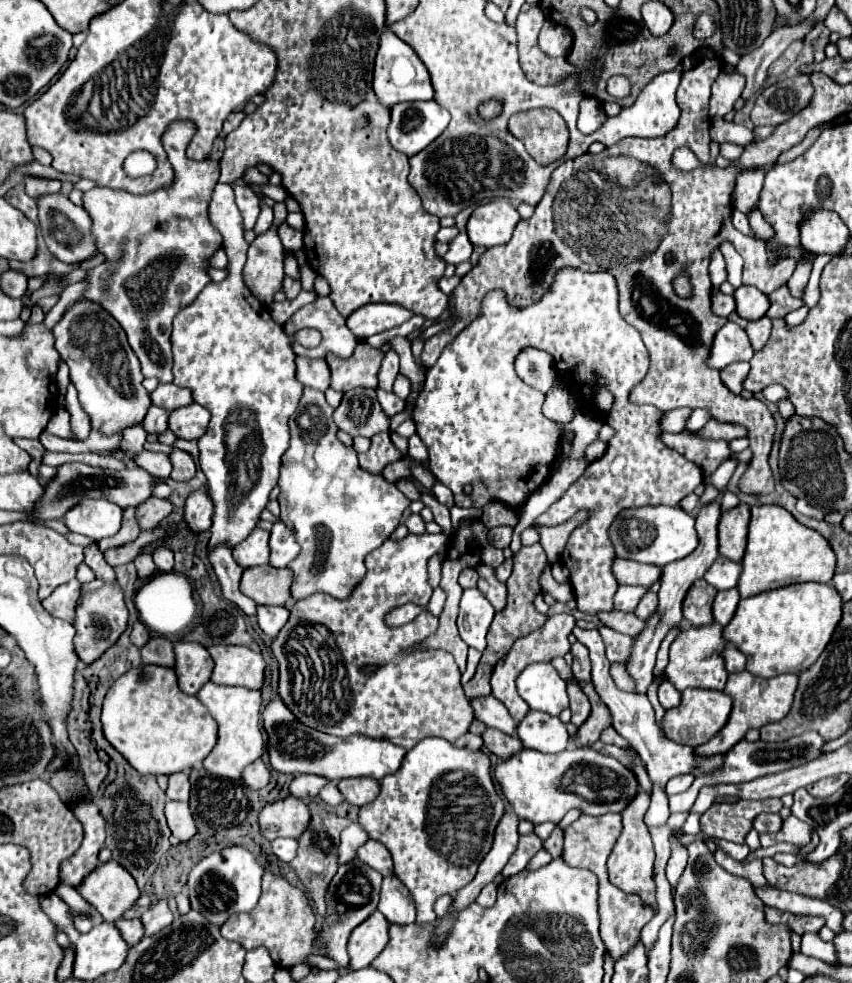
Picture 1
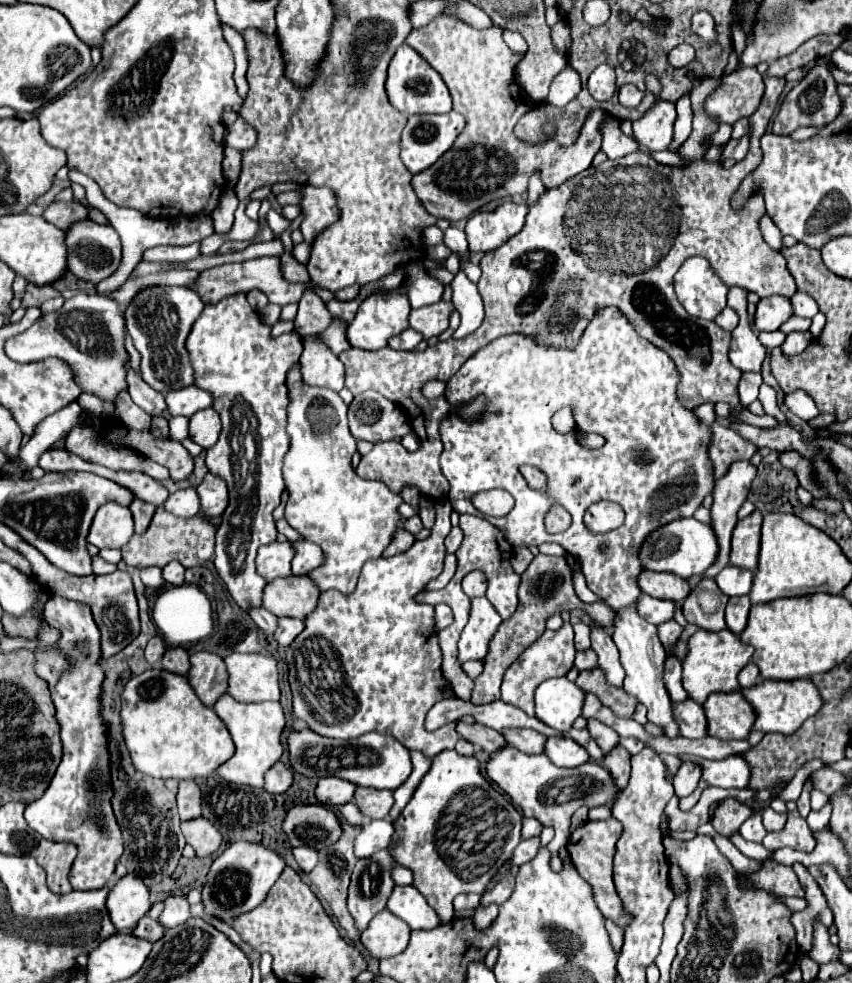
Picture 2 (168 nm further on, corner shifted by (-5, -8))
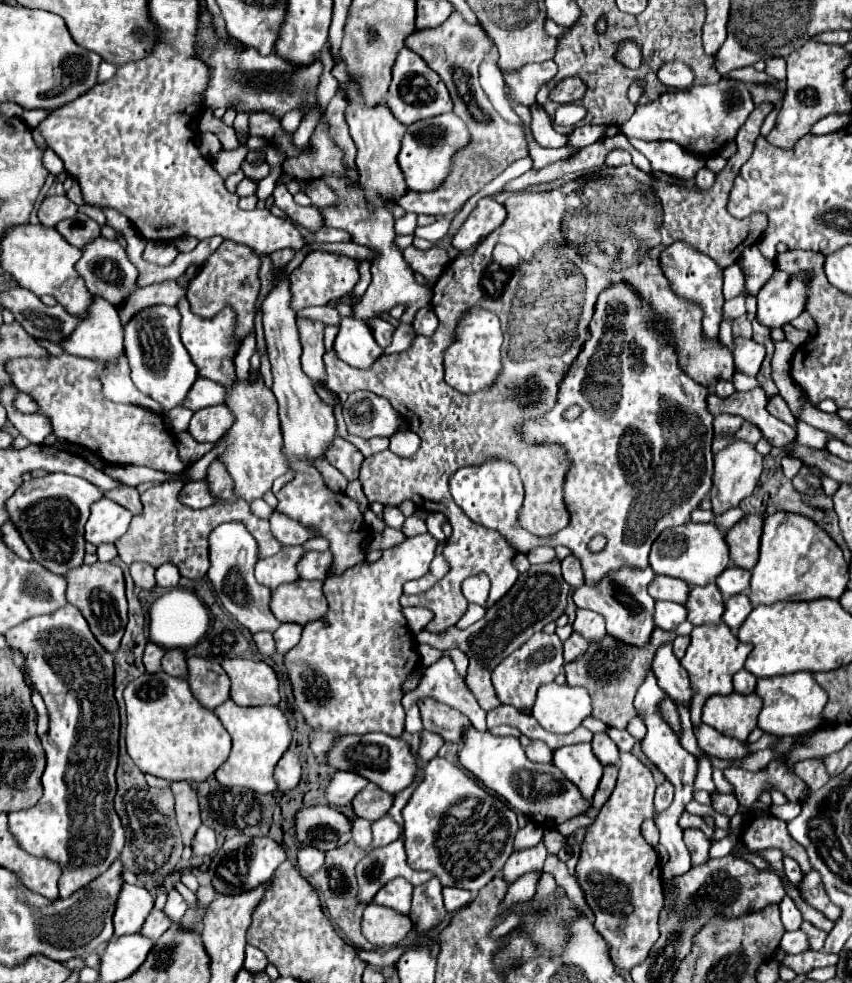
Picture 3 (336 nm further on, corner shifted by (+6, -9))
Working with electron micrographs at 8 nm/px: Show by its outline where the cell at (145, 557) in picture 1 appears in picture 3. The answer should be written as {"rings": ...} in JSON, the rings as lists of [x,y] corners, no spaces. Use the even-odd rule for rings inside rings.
{"rings":[[[133,562],[129,566],[129,570],[131,570],[135,586],[139,586],[143,590],[151,590],[155,586],[155,568],[151,564],[147,564],[147,562]]]}

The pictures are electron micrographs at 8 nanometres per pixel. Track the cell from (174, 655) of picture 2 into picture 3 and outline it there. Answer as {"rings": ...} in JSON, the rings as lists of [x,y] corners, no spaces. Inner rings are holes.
{"rings":[[[167,650],[165,658],[163,658],[163,672],[167,672],[169,676],[187,676],[187,660],[185,660],[185,652],[183,650]]]}

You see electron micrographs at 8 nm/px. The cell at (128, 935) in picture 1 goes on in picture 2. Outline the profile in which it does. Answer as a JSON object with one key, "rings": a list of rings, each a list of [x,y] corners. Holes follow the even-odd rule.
{"rings":[[[144,915],[138,921],[138,925],[132,929],[132,935],[140,937],[140,939],[146,939],[150,943],[156,943],[164,935],[164,927],[156,919],[150,919],[148,915]]]}

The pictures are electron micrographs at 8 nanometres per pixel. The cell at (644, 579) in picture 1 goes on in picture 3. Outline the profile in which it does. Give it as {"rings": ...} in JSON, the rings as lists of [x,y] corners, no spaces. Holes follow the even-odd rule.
{"rings":[[[655,576],[655,580],[649,584],[649,594],[655,600],[669,600],[669,602],[685,604],[687,592],[689,592],[689,586],[683,580],[671,578],[671,576]]]}

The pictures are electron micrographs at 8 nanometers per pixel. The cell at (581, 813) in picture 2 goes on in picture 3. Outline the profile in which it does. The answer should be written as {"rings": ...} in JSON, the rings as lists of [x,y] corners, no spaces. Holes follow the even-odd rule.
{"rings":[[[573,744],[555,750],[553,764],[581,790],[589,800],[593,798],[603,776],[603,764],[591,750],[591,744]]]}

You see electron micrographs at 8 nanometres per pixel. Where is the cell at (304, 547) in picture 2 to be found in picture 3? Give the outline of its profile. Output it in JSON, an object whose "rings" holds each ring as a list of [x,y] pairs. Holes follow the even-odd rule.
{"rings":[[[307,552],[297,570],[305,580],[325,580],[331,572],[331,552]]]}

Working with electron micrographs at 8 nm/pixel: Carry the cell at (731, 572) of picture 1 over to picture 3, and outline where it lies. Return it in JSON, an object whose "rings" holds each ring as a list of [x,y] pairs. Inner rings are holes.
{"rings":[[[737,566],[727,568],[727,572],[723,572],[717,578],[717,586],[719,586],[719,590],[723,592],[725,598],[741,594],[741,592],[747,592],[749,590],[749,582],[751,582],[751,572],[743,570],[743,568],[737,568]]]}

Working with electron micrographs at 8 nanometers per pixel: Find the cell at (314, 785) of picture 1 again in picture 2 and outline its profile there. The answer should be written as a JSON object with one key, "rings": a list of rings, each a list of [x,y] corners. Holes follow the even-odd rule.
{"rings":[[[322,777],[316,783],[316,799],[320,805],[330,805],[330,807],[340,807],[352,799],[356,791],[354,783],[346,783],[344,779],[338,777]]]}

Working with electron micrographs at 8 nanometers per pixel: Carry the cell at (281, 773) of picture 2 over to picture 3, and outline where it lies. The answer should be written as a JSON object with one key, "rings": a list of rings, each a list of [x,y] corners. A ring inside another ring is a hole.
{"rings":[[[285,752],[285,756],[279,760],[275,768],[275,780],[279,784],[281,792],[287,792],[295,788],[301,780],[301,760],[293,752]]]}

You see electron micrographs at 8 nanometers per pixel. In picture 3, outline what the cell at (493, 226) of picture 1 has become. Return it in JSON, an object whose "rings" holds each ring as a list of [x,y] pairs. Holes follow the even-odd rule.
{"rings":[[[487,196],[481,198],[475,206],[475,210],[469,214],[469,218],[461,224],[457,234],[453,236],[451,244],[461,252],[471,252],[477,248],[477,244],[495,228],[499,228],[505,220],[507,212],[505,206],[499,204],[495,198]]]}

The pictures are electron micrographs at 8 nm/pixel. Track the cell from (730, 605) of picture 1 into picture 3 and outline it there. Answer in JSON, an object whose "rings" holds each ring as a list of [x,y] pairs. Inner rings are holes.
{"rings":[[[737,594],[725,600],[725,614],[723,622],[731,628],[731,632],[737,632],[739,626],[745,622],[745,618],[751,614],[753,604],[745,594]]]}

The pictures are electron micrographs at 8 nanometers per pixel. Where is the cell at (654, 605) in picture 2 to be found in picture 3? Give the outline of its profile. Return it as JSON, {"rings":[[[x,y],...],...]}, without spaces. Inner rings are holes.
{"rings":[[[675,602],[655,604],[655,626],[663,630],[675,630],[685,620],[687,620],[687,608],[683,604],[675,604]]]}

